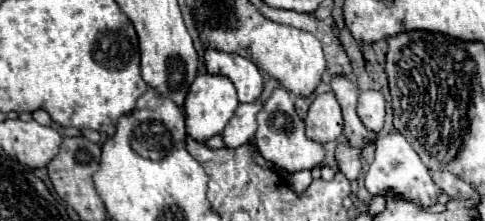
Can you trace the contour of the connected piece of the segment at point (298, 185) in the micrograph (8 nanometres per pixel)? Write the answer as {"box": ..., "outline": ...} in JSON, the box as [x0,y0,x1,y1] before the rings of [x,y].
{"box":[289,170,311,194],"outline":[[[301,170],[301,172],[295,172],[295,174],[291,174],[289,176],[289,186],[297,192],[297,194],[301,194],[309,184],[311,184],[311,172],[309,170]]]}

